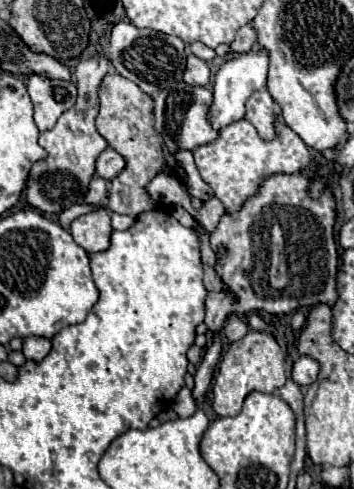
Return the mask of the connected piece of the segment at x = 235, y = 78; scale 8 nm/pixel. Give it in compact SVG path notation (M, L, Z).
M262 50L238 54L236 58L222 64L222 68L216 72L216 78L214 78L214 88L212 88L214 100L212 100L212 106L208 110L210 126L216 132L220 132L228 124L244 118L244 102L252 96L252 92L266 86L266 74L268 74L268 58L266 58L266 54L262 54Z

